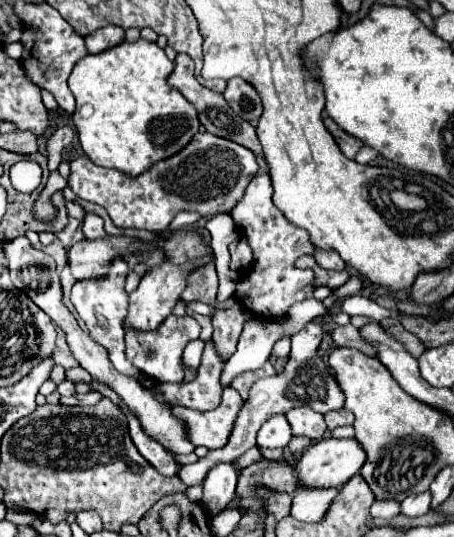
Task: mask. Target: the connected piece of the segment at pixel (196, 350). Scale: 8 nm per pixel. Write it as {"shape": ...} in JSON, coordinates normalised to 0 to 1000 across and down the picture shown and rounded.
{"shape":[[[432,631],[432,635],[419,635],[405,650],[405,680],[419,687],[419,691],[432,691],[436,680],[441,680],[441,669],[445,669],[445,650],[449,650],[449,635],[445,631]]]}

